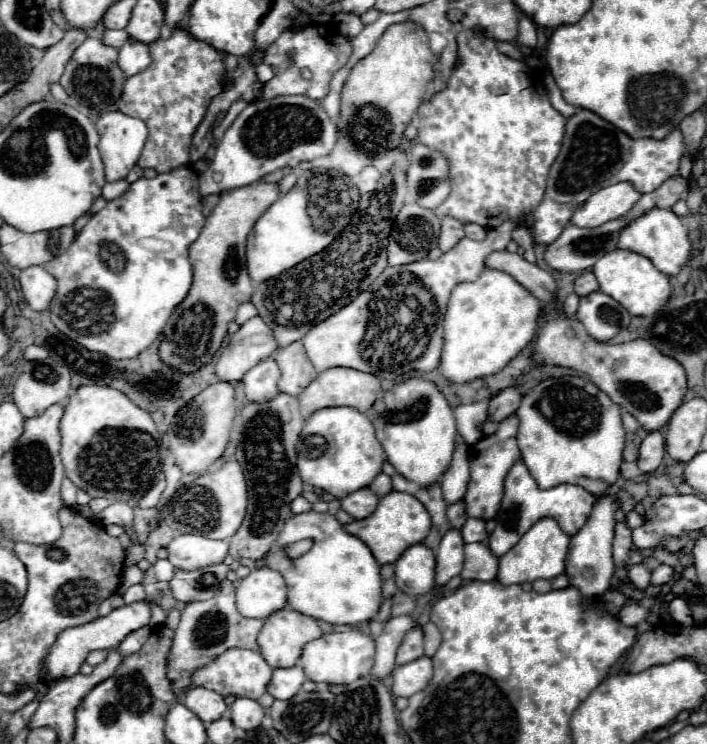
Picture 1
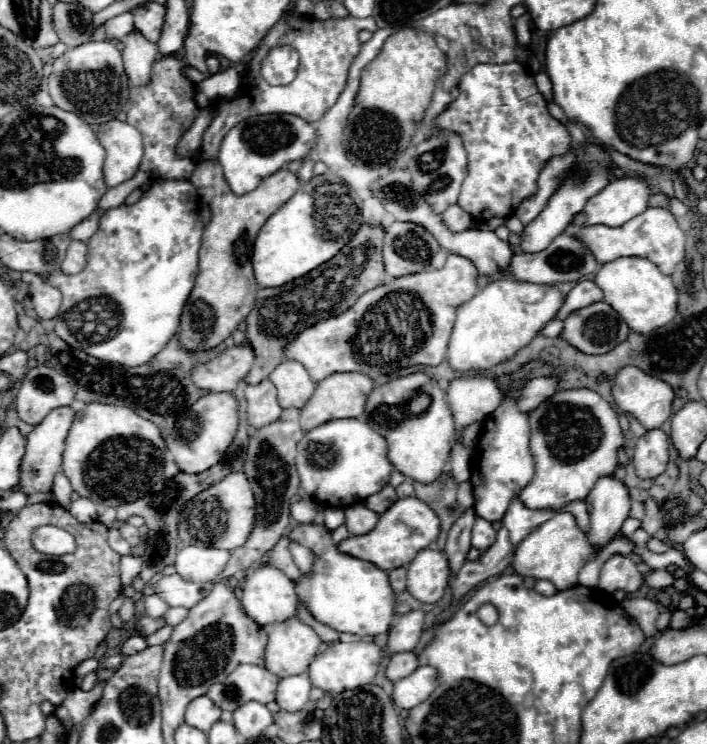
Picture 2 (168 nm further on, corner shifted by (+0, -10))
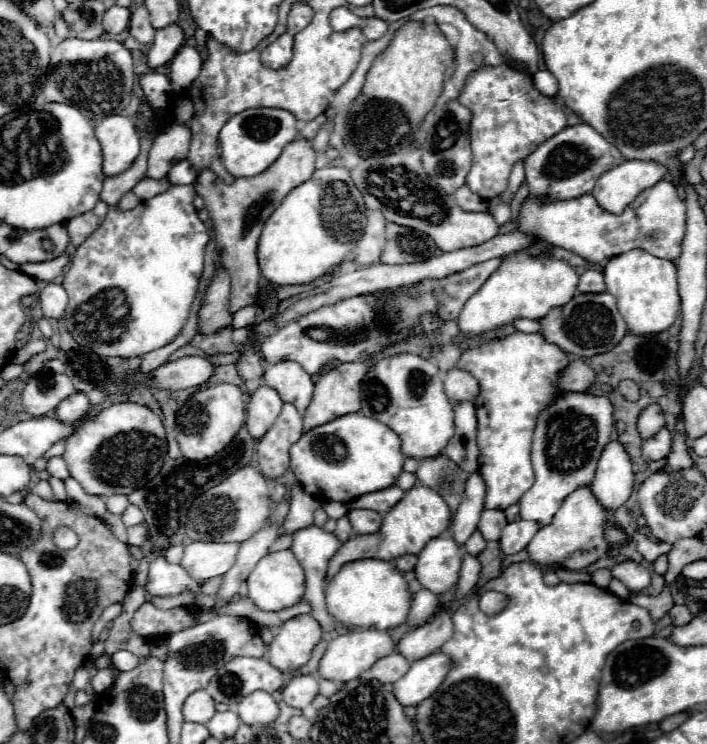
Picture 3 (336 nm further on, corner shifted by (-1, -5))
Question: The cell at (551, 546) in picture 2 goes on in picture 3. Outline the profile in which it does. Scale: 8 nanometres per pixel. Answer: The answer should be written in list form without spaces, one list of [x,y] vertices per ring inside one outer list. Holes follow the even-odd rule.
[[[579,487],[575,489],[561,505],[561,509],[555,513],[553,523],[547,525],[547,529],[539,529],[537,535],[527,545],[527,551],[531,555],[531,561],[537,565],[567,565],[567,569],[587,569],[595,561],[599,561],[603,555],[609,553],[611,545],[605,539],[605,525],[611,521],[609,509],[605,509],[597,497],[593,495],[591,487]]]

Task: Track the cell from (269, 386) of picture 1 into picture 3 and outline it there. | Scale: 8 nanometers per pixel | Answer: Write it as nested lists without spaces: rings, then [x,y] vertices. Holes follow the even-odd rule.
[[[261,385],[247,403],[247,431],[253,439],[261,439],[283,407],[281,397],[267,385]]]

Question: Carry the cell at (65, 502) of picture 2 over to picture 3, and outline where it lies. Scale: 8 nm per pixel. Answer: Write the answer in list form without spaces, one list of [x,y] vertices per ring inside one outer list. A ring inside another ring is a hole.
[[[51,457],[47,461],[47,473],[57,477],[57,479],[67,479],[69,477],[69,471],[67,471],[67,465],[61,457]]]

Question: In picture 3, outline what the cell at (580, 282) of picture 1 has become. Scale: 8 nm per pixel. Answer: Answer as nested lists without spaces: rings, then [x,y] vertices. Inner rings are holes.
[[[589,269],[581,275],[579,285],[577,285],[579,293],[603,293],[605,291],[605,281],[603,281],[603,273]]]

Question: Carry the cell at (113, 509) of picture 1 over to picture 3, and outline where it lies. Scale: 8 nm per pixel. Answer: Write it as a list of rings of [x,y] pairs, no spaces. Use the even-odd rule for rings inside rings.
[[[143,523],[141,525],[135,525],[135,527],[129,527],[127,533],[129,533],[127,543],[137,545],[137,547],[141,547],[145,543],[145,539],[147,539],[147,527]]]

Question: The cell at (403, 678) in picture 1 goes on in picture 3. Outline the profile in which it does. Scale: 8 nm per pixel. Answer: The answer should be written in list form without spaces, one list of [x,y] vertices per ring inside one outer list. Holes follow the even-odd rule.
[[[435,651],[423,659],[413,661],[409,671],[399,681],[393,683],[393,693],[397,701],[403,707],[421,705],[427,697],[431,697],[431,693],[439,689],[449,669],[451,659],[441,651]]]

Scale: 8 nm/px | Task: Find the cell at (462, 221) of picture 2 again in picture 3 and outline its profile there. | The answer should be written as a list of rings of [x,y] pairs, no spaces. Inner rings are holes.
[[[463,185],[455,191],[455,201],[461,209],[467,209],[467,211],[485,211],[487,209],[487,203],[479,195],[475,195],[467,185]]]

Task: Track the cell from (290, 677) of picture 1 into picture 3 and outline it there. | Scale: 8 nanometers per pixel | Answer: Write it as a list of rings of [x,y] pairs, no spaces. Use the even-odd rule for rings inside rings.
[[[297,675],[287,687],[283,687],[283,701],[295,709],[305,709],[319,693],[319,681],[315,675]]]

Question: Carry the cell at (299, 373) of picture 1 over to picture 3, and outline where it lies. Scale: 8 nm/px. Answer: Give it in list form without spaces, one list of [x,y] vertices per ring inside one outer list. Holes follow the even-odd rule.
[[[281,361],[265,369],[265,385],[275,389],[281,401],[293,403],[303,415],[313,397],[313,377],[293,361]]]

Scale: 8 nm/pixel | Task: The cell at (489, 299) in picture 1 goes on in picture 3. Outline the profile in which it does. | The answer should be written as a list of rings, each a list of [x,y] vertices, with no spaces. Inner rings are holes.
[[[525,249],[505,255],[499,269],[483,283],[483,287],[465,303],[459,315],[459,329],[467,335],[481,335],[485,331],[497,329],[511,323],[517,317],[539,319],[551,307],[565,305],[577,291],[579,275],[563,259],[549,255],[531,255]]]

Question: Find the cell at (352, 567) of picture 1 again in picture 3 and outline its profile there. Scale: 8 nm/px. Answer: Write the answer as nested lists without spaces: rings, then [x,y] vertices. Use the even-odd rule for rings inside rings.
[[[359,559],[343,565],[343,569],[325,585],[327,611],[345,627],[363,627],[387,631],[407,621],[411,609],[411,591],[403,573],[393,561]]]

